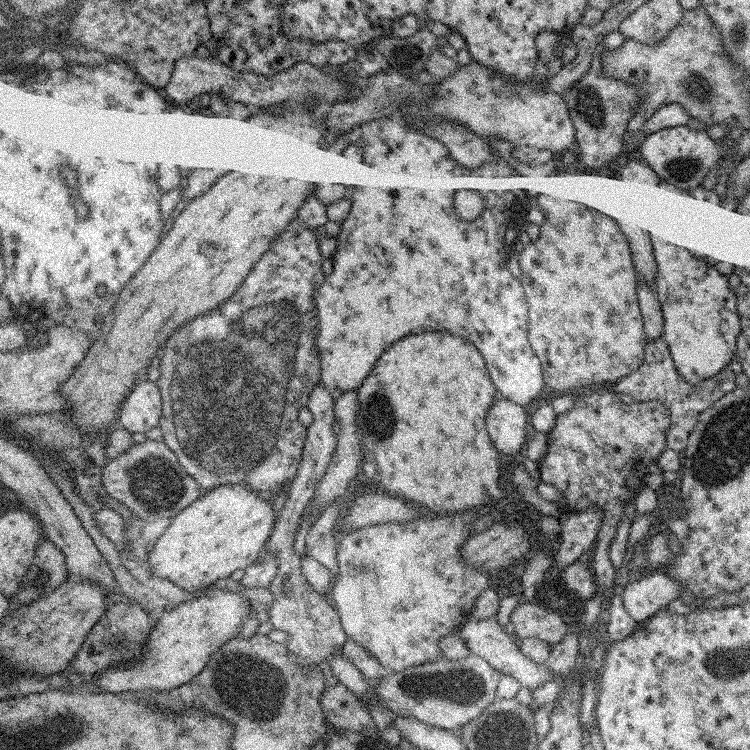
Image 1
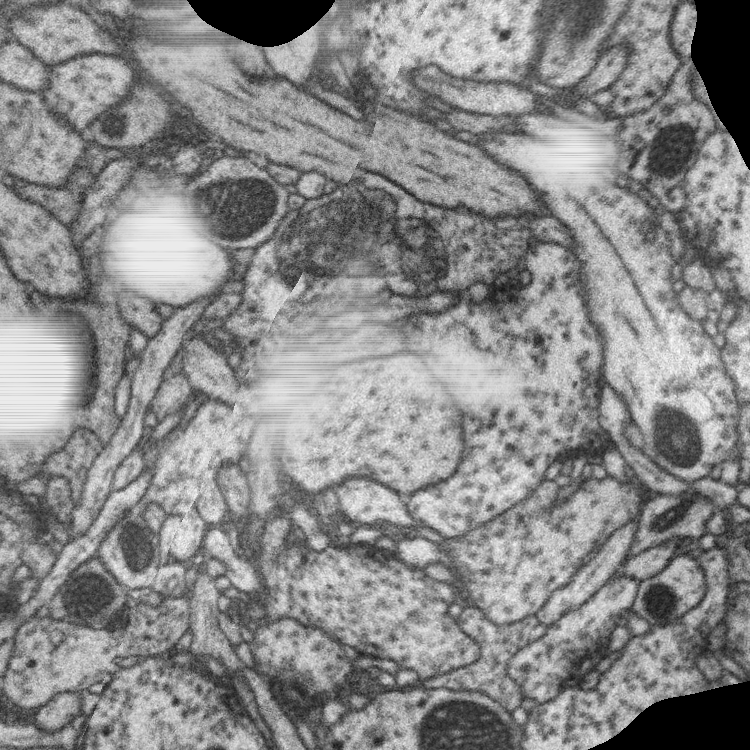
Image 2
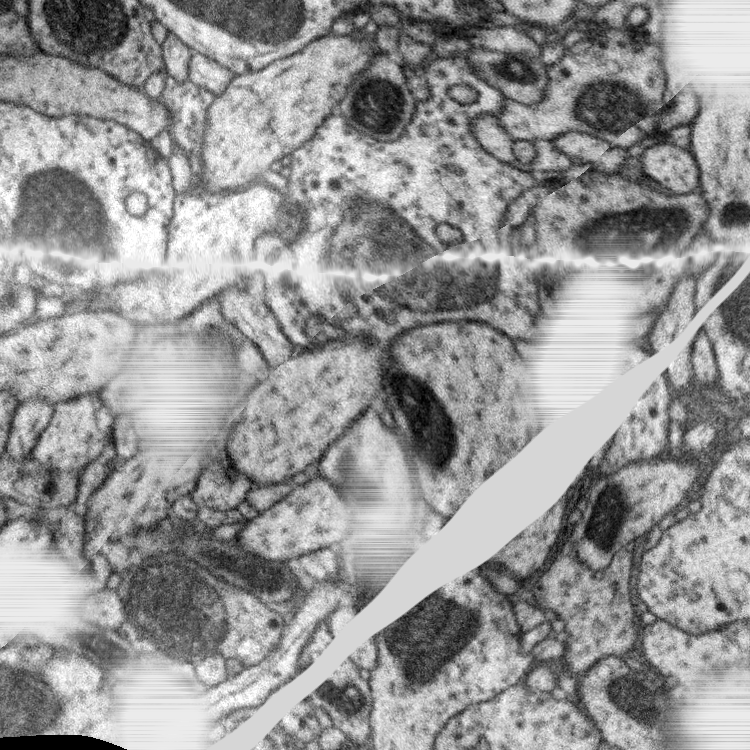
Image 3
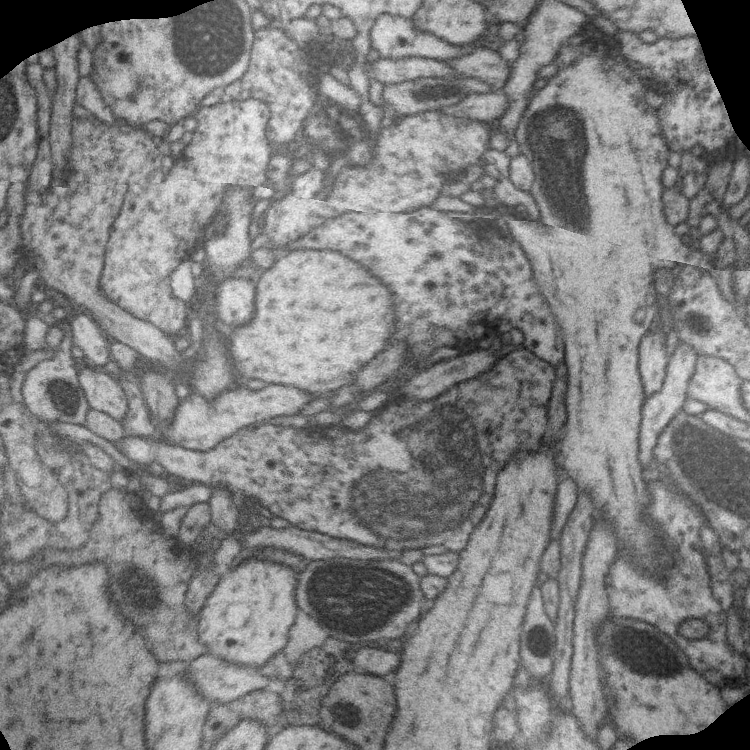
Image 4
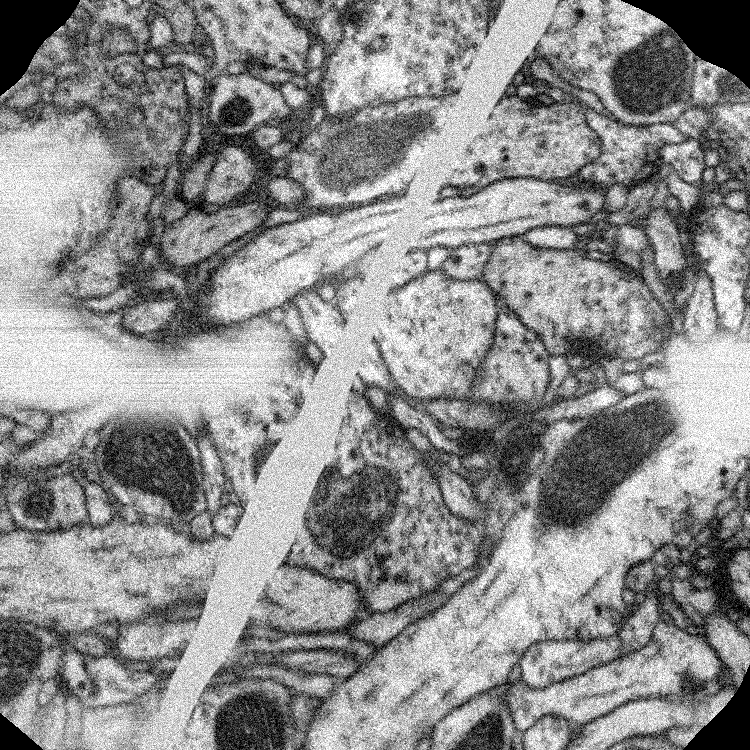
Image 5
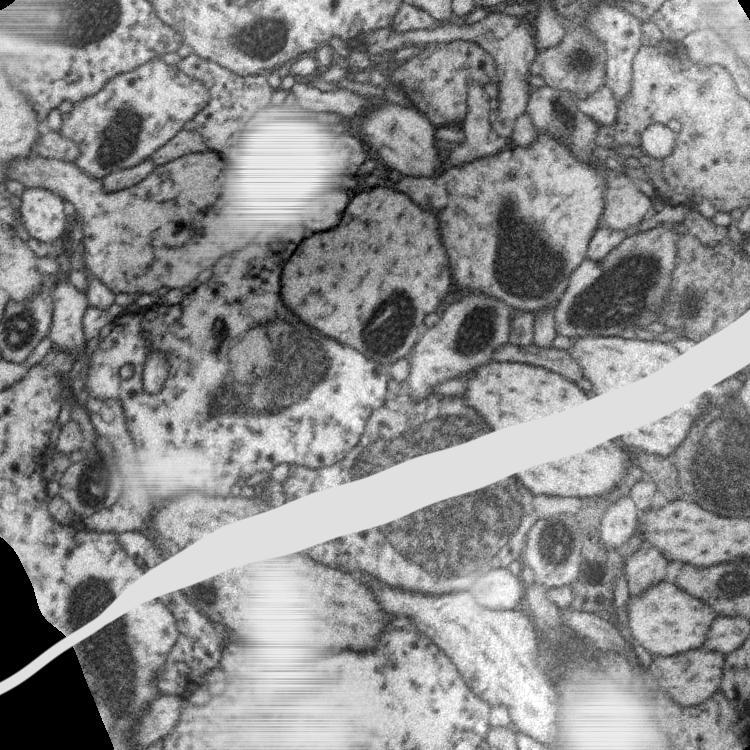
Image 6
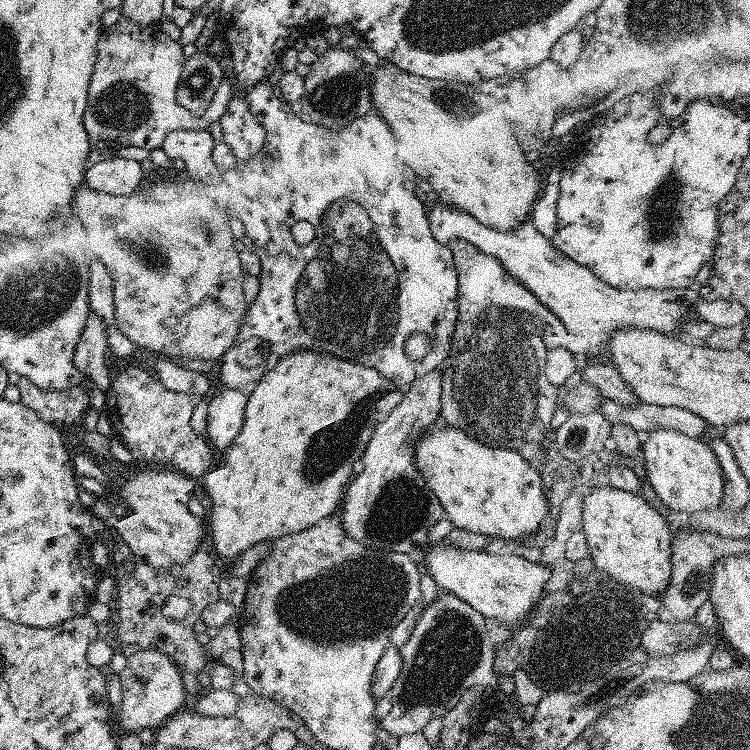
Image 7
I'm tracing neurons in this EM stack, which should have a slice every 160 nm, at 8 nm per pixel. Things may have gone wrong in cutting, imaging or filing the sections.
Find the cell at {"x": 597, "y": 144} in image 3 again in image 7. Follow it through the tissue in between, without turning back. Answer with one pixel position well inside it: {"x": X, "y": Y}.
{"x": 192, "y": 147}

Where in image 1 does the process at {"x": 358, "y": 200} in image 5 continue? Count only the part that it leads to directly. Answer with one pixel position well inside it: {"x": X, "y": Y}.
{"x": 598, "y": 456}

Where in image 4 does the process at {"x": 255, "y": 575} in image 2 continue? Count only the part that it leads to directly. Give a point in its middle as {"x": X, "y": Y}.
{"x": 87, "y": 335}

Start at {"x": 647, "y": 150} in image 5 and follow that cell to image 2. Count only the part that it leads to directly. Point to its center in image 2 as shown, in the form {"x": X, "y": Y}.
{"x": 499, "y": 644}

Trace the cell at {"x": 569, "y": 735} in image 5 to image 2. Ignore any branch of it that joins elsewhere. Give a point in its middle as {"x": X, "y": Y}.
{"x": 641, "y": 86}

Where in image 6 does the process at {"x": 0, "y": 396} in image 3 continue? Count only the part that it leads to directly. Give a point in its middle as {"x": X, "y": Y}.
{"x": 690, "y": 676}

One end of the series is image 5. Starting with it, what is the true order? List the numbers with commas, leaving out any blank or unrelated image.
5, 4, 2, 1, 6, 7, 3

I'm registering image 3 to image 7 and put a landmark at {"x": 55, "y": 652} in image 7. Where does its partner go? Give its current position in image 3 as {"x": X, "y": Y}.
{"x": 689, "y": 651}

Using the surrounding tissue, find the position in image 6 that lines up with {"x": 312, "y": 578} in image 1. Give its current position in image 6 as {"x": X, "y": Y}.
{"x": 552, "y": 311}

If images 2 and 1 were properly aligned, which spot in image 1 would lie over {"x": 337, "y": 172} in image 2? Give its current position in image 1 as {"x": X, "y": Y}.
{"x": 142, "y": 374}

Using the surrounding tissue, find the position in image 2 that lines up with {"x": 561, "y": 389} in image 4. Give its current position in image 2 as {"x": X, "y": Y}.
{"x": 517, "y": 209}

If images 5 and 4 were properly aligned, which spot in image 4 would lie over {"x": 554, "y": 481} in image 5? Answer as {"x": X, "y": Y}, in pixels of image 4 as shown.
{"x": 533, "y": 242}

